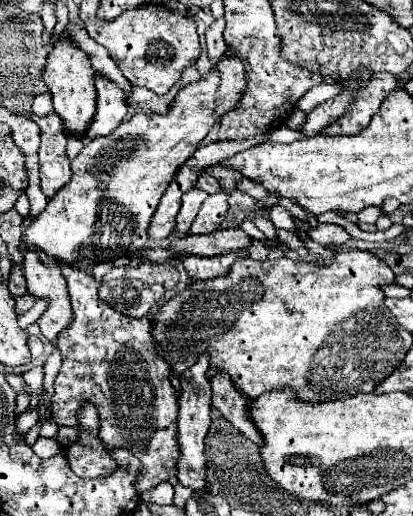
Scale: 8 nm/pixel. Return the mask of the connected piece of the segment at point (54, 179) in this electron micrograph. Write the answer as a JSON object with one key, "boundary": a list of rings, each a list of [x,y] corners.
{"boundary":[[[55,112],[47,116],[37,116],[35,122],[41,128],[41,146],[39,146],[39,178],[41,190],[51,198],[65,182],[71,180],[71,160],[65,154],[67,136],[63,134],[63,124]]]}

